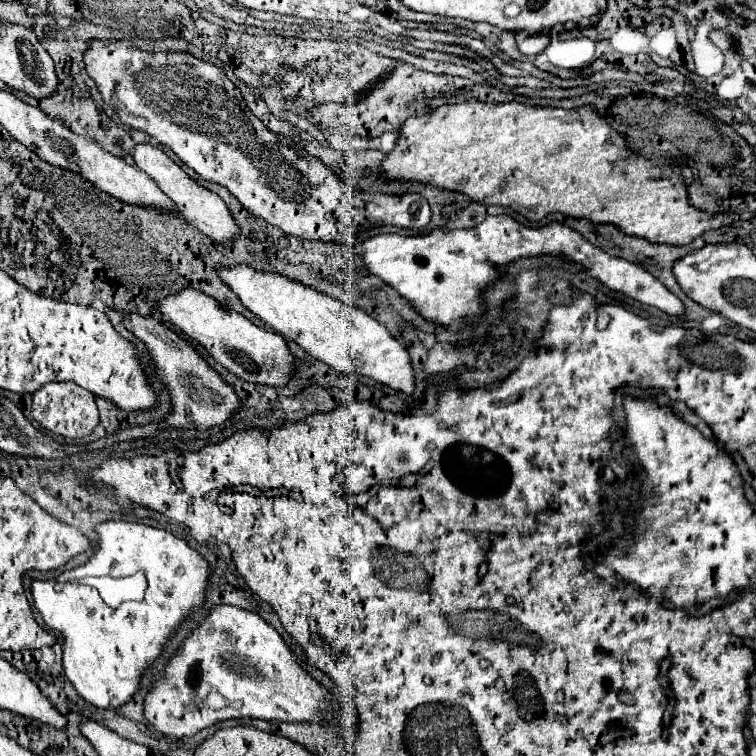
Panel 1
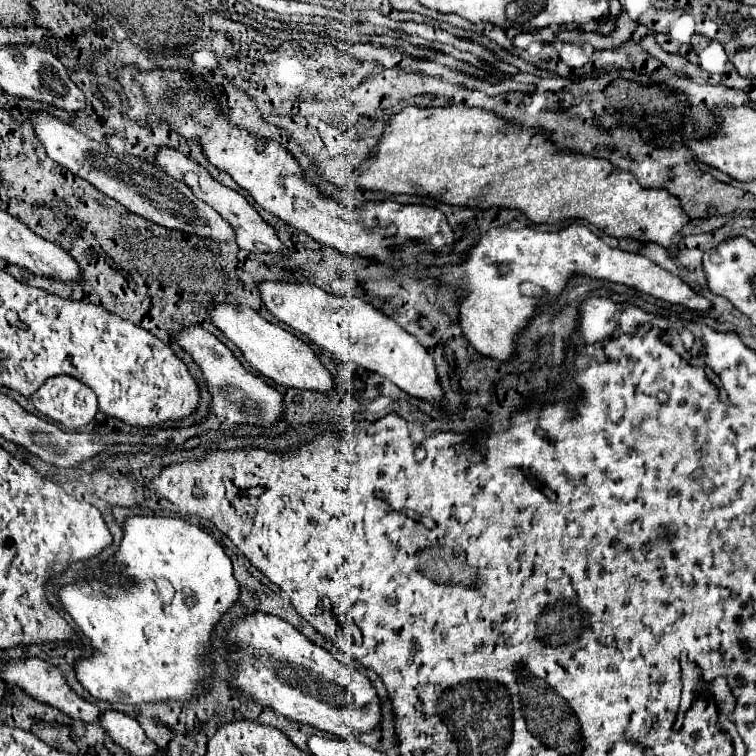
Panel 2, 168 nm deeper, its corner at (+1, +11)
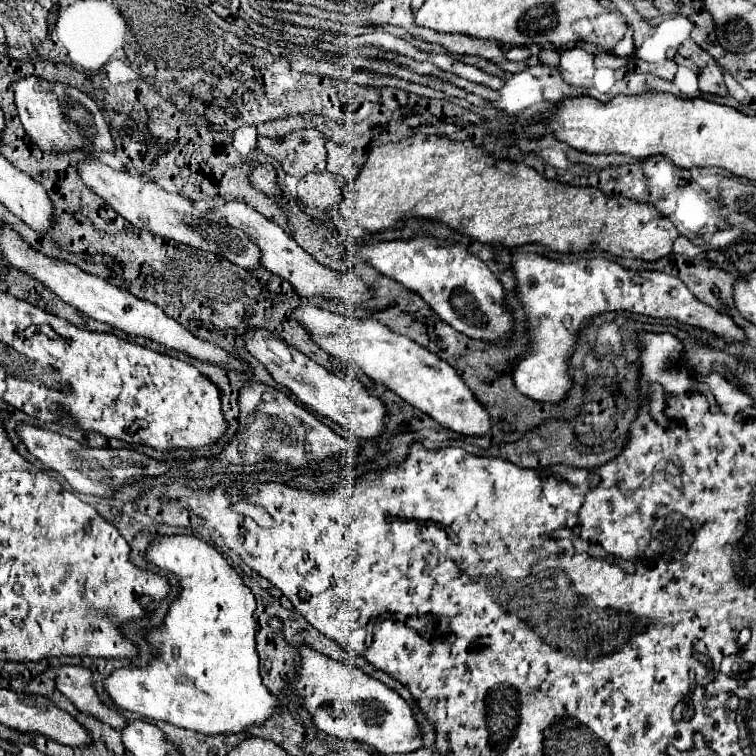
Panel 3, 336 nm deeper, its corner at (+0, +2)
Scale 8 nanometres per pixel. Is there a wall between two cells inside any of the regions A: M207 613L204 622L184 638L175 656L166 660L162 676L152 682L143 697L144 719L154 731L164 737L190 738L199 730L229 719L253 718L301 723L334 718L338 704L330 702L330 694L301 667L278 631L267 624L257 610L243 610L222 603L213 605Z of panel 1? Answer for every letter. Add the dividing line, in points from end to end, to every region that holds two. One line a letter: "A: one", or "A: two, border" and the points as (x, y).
A: one

